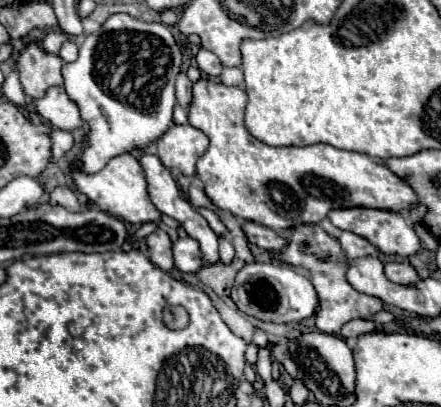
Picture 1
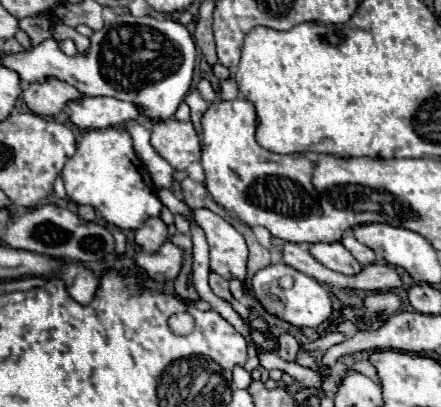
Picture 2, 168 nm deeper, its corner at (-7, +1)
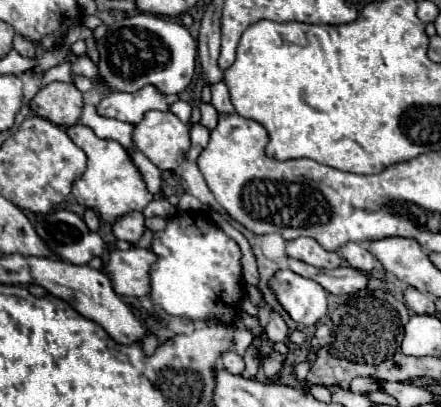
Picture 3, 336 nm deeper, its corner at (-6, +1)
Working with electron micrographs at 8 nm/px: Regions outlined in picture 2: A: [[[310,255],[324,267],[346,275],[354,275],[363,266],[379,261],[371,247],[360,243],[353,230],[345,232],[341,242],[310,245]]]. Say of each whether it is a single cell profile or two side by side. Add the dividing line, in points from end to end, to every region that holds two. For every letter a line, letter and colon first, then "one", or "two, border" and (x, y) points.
A: two, border (341, 241), (343, 246), (363, 265)

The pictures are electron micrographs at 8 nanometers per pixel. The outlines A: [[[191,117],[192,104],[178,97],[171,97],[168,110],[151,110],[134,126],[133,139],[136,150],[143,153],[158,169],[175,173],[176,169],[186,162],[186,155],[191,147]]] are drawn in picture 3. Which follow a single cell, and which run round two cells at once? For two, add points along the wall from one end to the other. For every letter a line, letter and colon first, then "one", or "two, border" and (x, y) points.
A: two, border (168, 110), (178, 117), (188, 125)

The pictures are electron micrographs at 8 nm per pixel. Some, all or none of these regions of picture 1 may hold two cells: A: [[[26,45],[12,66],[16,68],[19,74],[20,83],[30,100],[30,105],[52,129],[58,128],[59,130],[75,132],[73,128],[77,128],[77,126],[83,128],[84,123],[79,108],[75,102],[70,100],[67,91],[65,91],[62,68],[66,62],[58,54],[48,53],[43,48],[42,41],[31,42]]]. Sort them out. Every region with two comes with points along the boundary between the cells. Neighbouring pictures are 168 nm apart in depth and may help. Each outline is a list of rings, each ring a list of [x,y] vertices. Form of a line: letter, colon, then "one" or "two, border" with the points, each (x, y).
A: two, border (63, 85), (52, 85), (40, 97), (30, 100)

